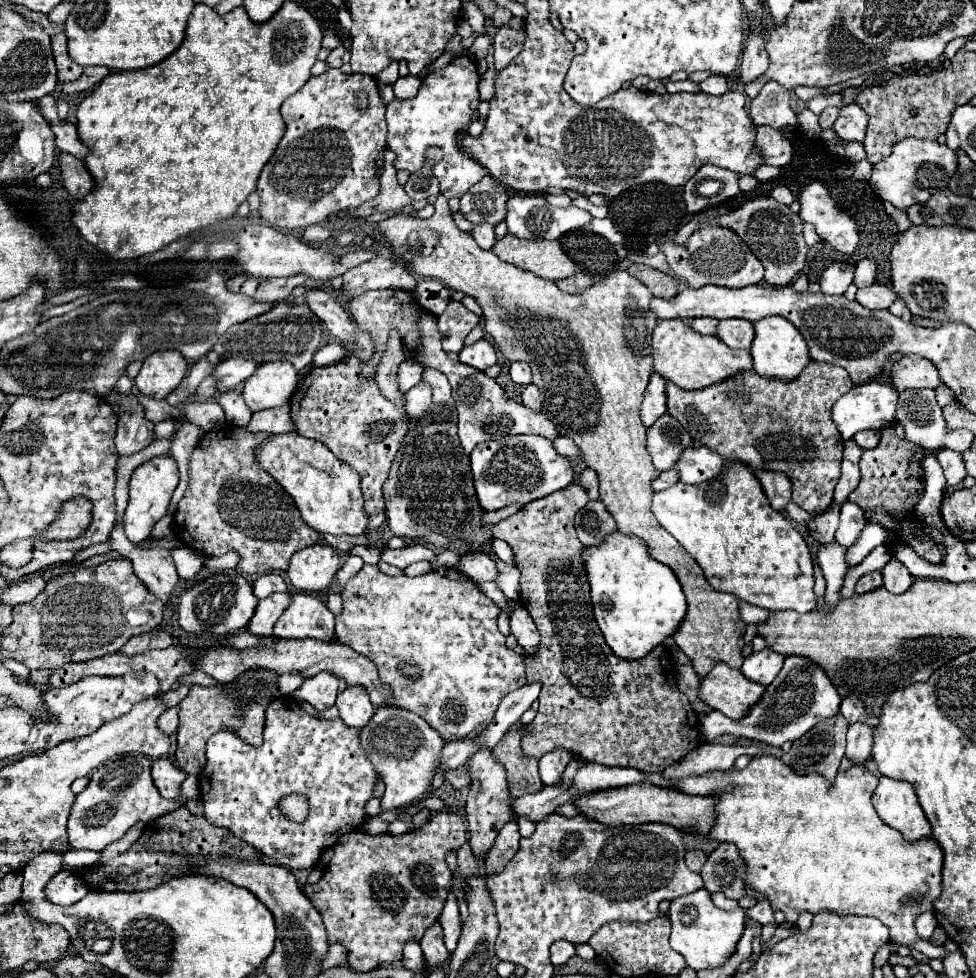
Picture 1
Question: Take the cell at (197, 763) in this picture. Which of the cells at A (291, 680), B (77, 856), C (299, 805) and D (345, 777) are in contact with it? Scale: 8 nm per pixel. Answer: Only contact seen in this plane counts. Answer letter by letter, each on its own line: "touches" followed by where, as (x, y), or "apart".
A: touches (278, 686)
B: apart
C: apart
D: touches (239, 735)

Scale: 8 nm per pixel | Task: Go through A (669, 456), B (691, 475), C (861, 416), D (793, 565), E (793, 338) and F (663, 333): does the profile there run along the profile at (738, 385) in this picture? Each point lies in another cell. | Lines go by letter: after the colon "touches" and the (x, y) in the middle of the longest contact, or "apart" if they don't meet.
A: touches (681, 425)
B: touches (716, 452)
C: touches (831, 416)
D: touches (741, 463)
E: touches (780, 379)
F: touches (708, 385)

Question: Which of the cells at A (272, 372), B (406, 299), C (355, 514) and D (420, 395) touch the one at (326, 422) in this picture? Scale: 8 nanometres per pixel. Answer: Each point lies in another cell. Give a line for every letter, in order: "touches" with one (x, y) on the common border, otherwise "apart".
A: touches (292, 393)
B: touches (359, 378)
C: touches (343, 463)
D: touches (407, 415)

